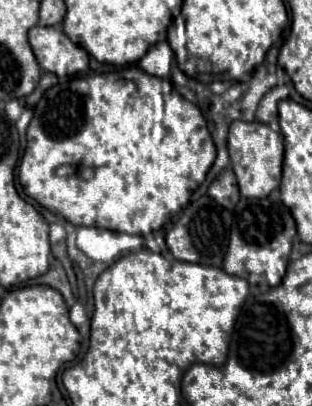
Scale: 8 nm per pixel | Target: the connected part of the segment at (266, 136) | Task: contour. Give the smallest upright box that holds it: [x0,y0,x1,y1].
[228,121,284,197]

